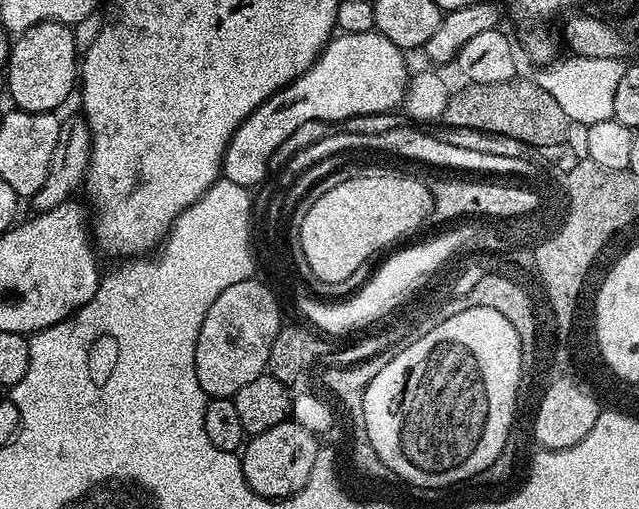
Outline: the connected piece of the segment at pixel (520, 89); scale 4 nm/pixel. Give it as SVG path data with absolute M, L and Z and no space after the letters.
M514 78L507 82L490 84L466 83L450 95L447 110L443 110L441 120L451 127L471 127L472 130L487 131L491 134L503 134L517 138L529 145L530 149L552 146L565 142L570 120L559 102L538 86L536 79L521 80Z

